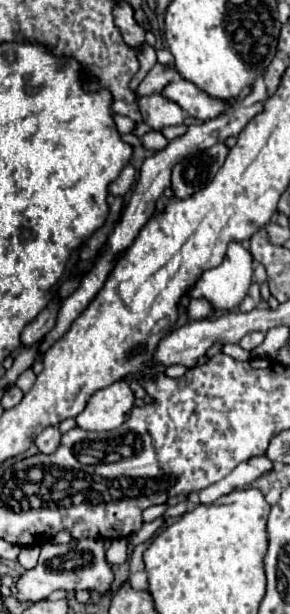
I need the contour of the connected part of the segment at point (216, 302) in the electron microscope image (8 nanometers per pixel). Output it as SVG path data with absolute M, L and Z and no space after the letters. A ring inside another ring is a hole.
M231 243L223 263L203 271L187 295L191 299L205 299L213 309L229 311L245 299L251 275L251 253L247 253L241 243Z

